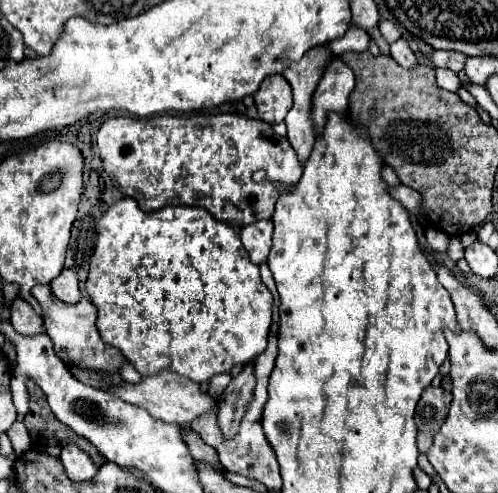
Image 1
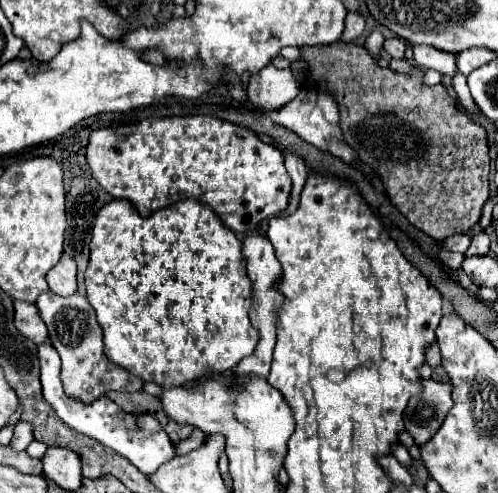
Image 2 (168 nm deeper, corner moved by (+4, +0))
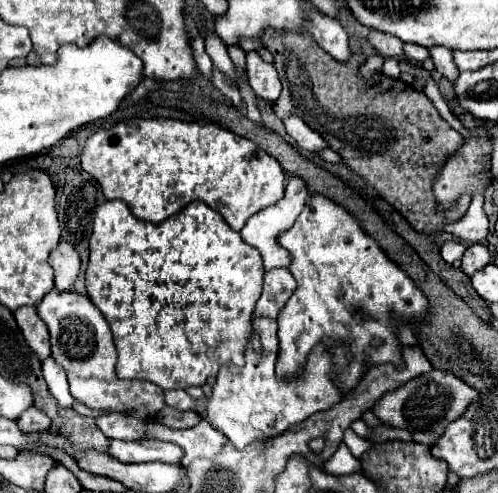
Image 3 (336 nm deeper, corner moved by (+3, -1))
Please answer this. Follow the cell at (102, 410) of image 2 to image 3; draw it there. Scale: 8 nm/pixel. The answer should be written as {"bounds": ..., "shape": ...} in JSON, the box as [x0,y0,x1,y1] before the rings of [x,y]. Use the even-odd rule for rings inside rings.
{"bounds":[43,358,73,408],"shape":[[[53,358],[43,362],[43,378],[51,390],[51,394],[57,398],[57,402],[63,408],[71,408],[73,404],[73,396],[69,394],[69,386],[67,386],[67,378],[65,378],[65,370],[61,370]]]}

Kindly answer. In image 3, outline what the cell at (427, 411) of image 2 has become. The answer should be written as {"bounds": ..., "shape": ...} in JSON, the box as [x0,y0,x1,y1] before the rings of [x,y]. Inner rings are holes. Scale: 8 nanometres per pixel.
{"bounds":[373,370,479,446],"shape":[[[431,370],[423,376],[413,378],[405,386],[387,392],[373,408],[375,416],[395,428],[403,428],[411,432],[411,438],[419,444],[433,446],[439,436],[445,432],[445,426],[457,418],[461,418],[469,404],[479,400],[479,392],[465,384],[461,378],[457,378],[451,372],[445,370]]]}

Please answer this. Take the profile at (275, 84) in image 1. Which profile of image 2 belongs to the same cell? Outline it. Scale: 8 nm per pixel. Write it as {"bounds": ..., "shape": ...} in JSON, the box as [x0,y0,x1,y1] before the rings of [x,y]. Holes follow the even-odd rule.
{"bounds":[248,65,300,111],"shape":[[[266,65],[248,83],[248,101],[262,111],[278,111],[284,103],[290,103],[300,93],[300,83],[294,79],[290,69],[276,69]]]}

